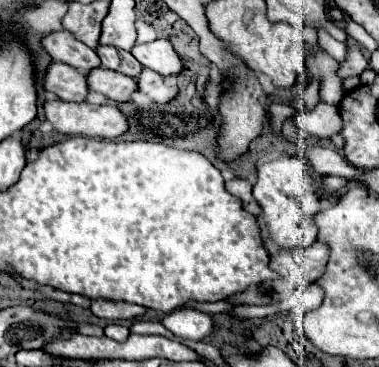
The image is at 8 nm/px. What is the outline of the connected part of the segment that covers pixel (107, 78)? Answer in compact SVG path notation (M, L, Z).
M98 67L96 71L90 71L88 85L90 85L90 91L104 93L112 101L130 101L132 93L136 93L138 89L136 79L122 75L122 73L102 69L102 67Z

